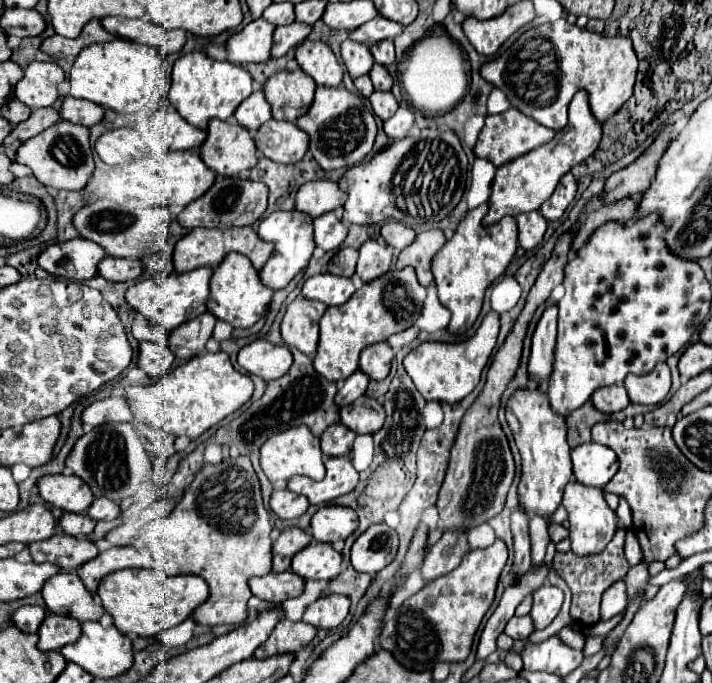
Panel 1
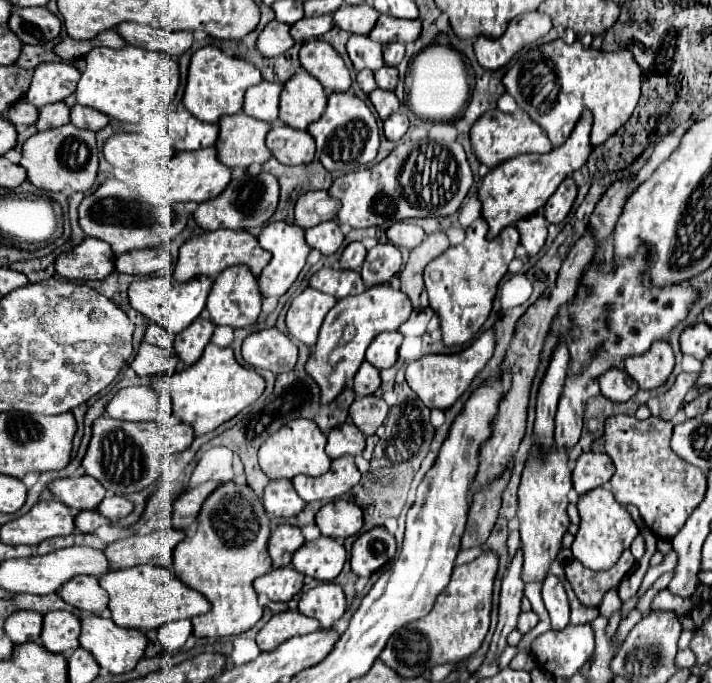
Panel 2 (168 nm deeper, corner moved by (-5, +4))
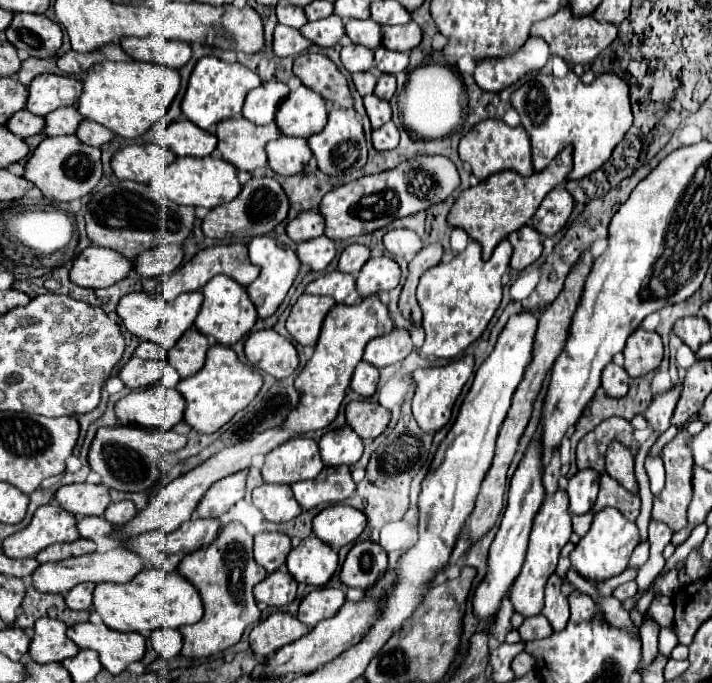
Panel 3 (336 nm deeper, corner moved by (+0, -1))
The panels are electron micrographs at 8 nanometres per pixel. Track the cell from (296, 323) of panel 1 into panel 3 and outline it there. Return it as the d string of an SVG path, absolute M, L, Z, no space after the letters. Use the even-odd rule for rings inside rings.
M302 294L298 302L292 306L292 312L286 320L286 330L298 344L314 347L320 334L322 320L334 304L336 302L330 296Z

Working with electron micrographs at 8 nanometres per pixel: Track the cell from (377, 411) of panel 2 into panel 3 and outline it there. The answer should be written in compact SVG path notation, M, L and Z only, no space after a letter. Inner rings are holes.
M354 400L346 406L346 422L362 440L376 438L386 430L390 422L390 412L378 402Z

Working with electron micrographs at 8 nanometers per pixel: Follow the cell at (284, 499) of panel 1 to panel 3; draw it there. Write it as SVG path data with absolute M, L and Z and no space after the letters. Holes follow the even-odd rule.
M262 484L252 490L252 502L268 522L288 522L302 512L292 496L290 486Z

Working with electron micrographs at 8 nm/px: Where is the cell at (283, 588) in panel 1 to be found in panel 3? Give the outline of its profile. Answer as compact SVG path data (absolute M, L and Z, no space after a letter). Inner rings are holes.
M272 572L254 586L256 602L280 608L294 602L298 596L298 582L288 572Z

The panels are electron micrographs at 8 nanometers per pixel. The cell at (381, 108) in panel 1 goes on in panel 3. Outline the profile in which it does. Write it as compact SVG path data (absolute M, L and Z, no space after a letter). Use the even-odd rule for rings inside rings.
M374 94L364 96L364 106L366 106L366 112L370 116L372 128L380 128L382 124L392 120L392 108L390 108L390 104L380 100L380 98L376 98Z

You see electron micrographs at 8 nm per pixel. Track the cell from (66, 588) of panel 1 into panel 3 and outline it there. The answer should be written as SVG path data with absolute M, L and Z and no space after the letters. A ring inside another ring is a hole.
M84 582L80 586L74 586L70 592L66 592L64 602L68 604L68 608L74 608L74 610L90 610L92 608L92 592L94 592L94 584Z

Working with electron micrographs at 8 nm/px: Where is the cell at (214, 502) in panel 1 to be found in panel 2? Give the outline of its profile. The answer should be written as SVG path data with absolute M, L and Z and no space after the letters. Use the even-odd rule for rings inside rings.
M229 481L205 501L195 535L187 535L177 545L173 557L173 573L211 603L207 615L191 619L195 637L239 635L263 617L263 607L257 603L257 593L251 583L271 569L267 553L269 535L269 515L263 505L257 503L257 495L251 487L239 487Z

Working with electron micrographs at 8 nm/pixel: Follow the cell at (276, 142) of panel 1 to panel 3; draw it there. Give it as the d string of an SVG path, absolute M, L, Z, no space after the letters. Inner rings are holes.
M280 134L276 140L272 140L266 146L266 154L270 168L282 176L302 172L312 158L312 152L304 138L292 138L286 134Z

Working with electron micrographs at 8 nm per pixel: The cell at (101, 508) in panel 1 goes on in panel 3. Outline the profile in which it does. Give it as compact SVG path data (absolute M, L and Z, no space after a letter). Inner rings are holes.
M122 500L122 502L112 502L106 512L104 518L108 522L112 522L114 526L120 524L128 524L128 520L132 520L132 516L136 516L136 506L130 500Z

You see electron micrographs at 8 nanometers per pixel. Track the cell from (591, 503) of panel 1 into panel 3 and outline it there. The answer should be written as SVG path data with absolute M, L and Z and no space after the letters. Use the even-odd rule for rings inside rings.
M602 508L600 512L596 512L588 534L582 536L576 548L570 552L572 568L578 574L582 574L586 580L608 580L628 568L630 554L638 542L640 542L640 534L634 522L620 516L616 508Z

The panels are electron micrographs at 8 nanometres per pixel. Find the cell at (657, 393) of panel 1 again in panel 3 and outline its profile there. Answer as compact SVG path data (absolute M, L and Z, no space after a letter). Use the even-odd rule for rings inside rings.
M638 328L624 348L624 370L630 378L640 378L660 368L664 358L662 338L656 332L644 332Z

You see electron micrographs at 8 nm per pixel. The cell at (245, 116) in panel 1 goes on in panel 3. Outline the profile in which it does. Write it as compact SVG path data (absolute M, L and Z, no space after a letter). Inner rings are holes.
M262 82L258 88L248 92L244 100L244 118L254 124L274 122L276 108L288 96L288 86L280 82Z

